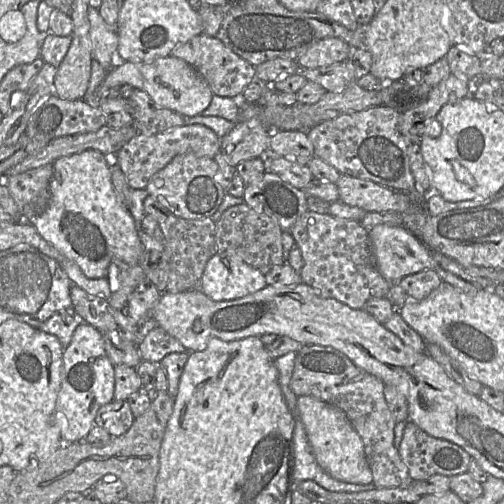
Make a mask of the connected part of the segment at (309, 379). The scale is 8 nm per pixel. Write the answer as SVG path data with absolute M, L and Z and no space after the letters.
M304 345L297 352L290 388L299 396L312 396L340 408L361 437L375 488L408 487L413 481L394 446L395 419L384 396L384 383L356 366L330 346Z

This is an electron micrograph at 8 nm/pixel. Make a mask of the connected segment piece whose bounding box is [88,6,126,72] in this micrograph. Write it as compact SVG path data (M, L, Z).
M89 6L90 39L92 42L92 59L97 60L108 72L126 61L118 52L119 35L111 30L98 9Z

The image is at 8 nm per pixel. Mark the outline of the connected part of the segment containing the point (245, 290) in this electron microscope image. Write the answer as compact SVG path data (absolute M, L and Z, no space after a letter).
M216 253L206 264L201 291L213 301L242 298L267 286L265 276L237 257Z

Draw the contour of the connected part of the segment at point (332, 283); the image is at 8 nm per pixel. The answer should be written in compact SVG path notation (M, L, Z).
M307 211L291 227L290 234L303 258L299 272L302 283L319 290L324 298L363 309L368 300L387 297L392 284L379 272L368 230L360 222Z

